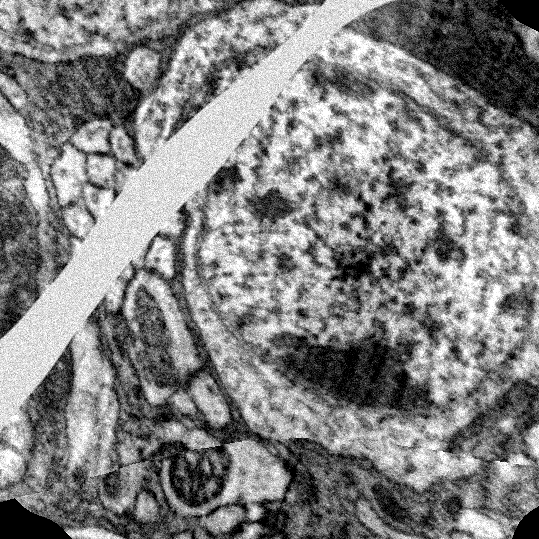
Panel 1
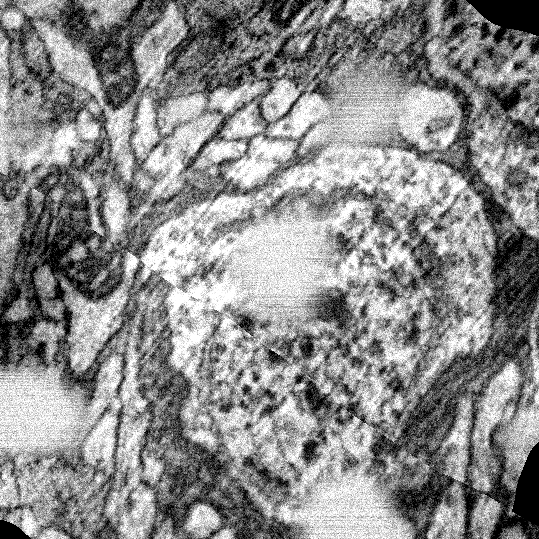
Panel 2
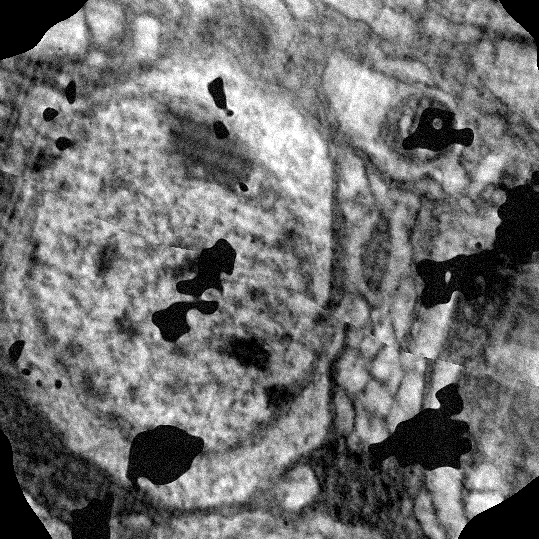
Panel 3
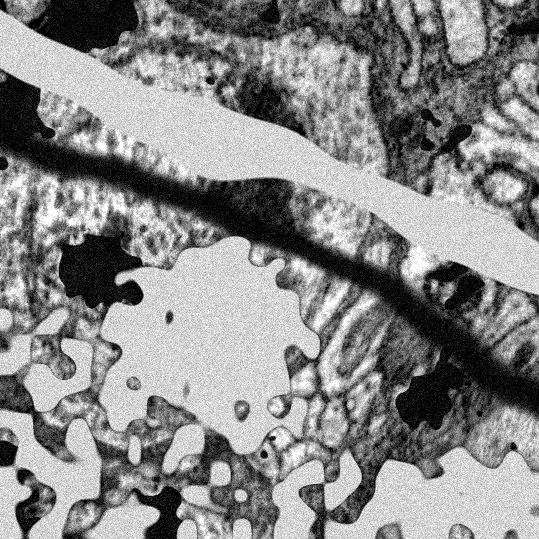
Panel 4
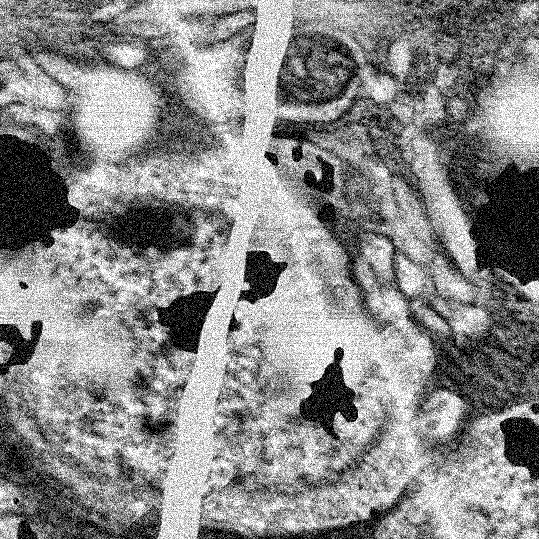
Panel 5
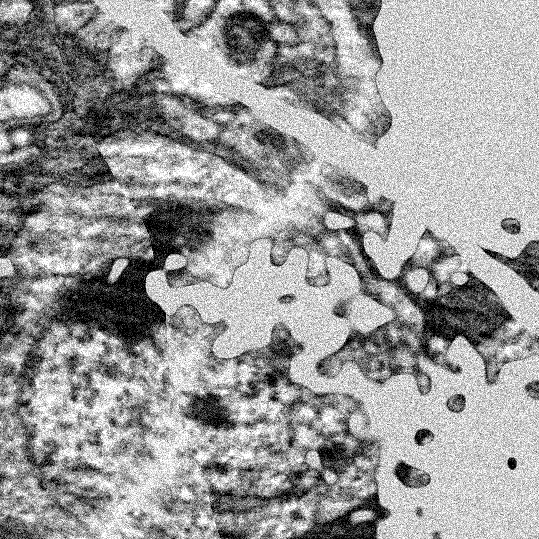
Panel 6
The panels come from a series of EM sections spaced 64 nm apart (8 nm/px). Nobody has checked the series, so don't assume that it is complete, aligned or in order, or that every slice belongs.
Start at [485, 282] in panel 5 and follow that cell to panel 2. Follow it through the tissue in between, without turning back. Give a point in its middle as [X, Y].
[227, 99]

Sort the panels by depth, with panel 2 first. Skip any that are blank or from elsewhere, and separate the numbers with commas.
2, 5, 3, 1, 4, 6

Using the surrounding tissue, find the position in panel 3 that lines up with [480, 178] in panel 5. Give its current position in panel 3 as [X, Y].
[482, 319]

